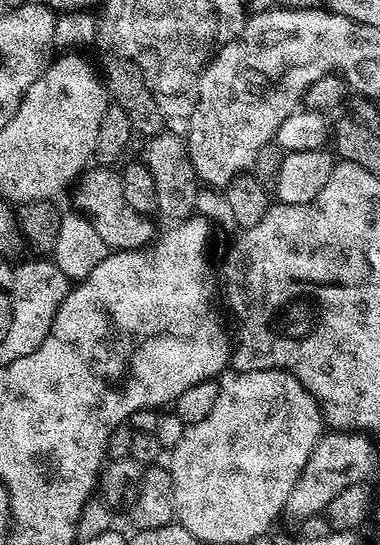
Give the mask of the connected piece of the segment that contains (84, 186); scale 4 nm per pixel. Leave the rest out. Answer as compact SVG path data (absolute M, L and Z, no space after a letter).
M93 166L82 172L72 189L72 207L95 228L95 233L99 234L109 250L133 252L137 248L148 248L155 240L154 221L148 216L140 216L131 210L131 206L127 206L127 198L123 198L121 177L113 171L109 166Z

